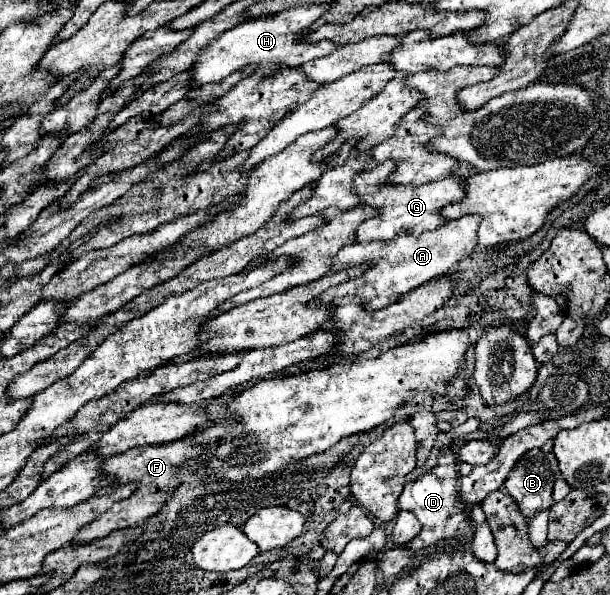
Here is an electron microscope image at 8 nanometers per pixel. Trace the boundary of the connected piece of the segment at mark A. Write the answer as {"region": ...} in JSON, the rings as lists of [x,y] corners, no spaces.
{"region":[[[473,214],[473,216],[463,216],[459,220],[449,220],[445,226],[431,230],[431,232],[423,232],[419,236],[413,236],[413,234],[401,230],[391,240],[373,240],[373,242],[365,242],[365,244],[357,242],[357,244],[345,246],[333,258],[335,270],[357,266],[363,262],[375,262],[375,266],[355,280],[349,280],[345,284],[339,284],[335,288],[325,290],[317,300],[313,300],[313,304],[331,304],[335,298],[359,294],[367,300],[363,304],[367,310],[385,308],[385,306],[401,300],[405,294],[413,292],[421,284],[429,282],[431,278],[449,274],[459,260],[473,254],[477,248],[479,222],[481,222],[481,216]]]}

